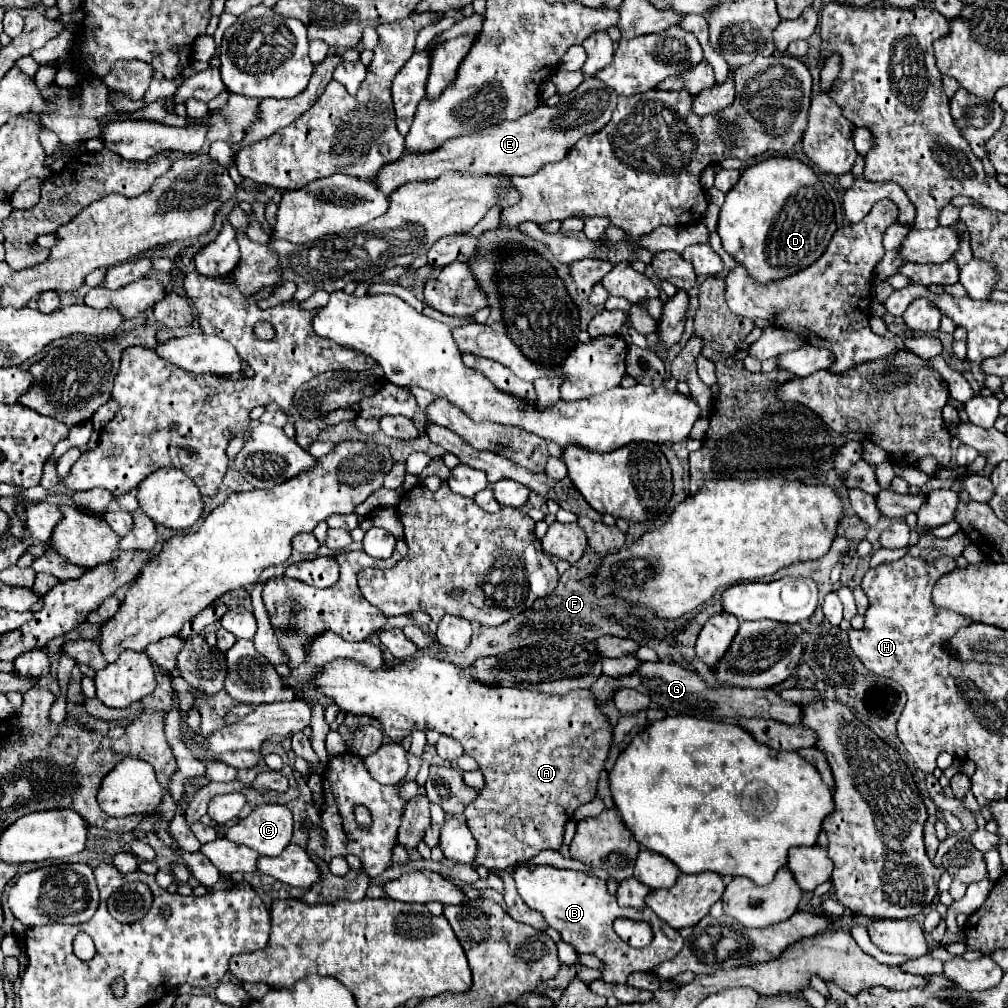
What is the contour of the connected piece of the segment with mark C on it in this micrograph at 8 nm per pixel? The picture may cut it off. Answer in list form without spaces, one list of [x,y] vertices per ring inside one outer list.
[[[282,804],[256,806],[226,834],[228,840],[256,850],[260,856],[278,856],[292,838],[292,812]]]

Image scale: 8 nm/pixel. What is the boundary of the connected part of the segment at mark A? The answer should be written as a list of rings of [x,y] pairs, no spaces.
[[[430,656],[410,658],[410,660],[404,660],[404,662],[398,662],[398,664],[390,666],[390,668],[380,668],[380,670],[372,670],[372,668],[368,668],[368,666],[364,666],[364,664],[356,662],[356,660],[332,660],[330,664],[326,664],[322,668],[316,668],[316,674],[308,682],[310,682],[314,692],[326,696],[332,704],[336,704],[340,708],[340,712],[354,714],[354,716],[376,718],[382,724],[384,734],[388,734],[392,738],[392,742],[400,742],[414,728],[420,728],[420,730],[436,728],[438,732],[456,738],[464,746],[464,752],[468,752],[478,762],[478,768],[484,774],[484,788],[482,788],[480,796],[472,804],[468,804],[468,808],[464,810],[466,824],[468,824],[470,832],[474,834],[474,838],[478,842],[478,856],[476,856],[472,866],[484,866],[488,870],[508,870],[516,862],[530,860],[536,854],[540,854],[542,850],[560,850],[562,836],[564,836],[564,824],[572,818],[572,814],[574,814],[574,810],[578,806],[582,806],[582,804],[596,798],[598,776],[600,776],[600,772],[604,768],[604,760],[606,760],[606,756],[610,752],[610,746],[612,746],[612,726],[608,724],[606,716],[600,712],[600,706],[592,700],[592,692],[576,690],[576,692],[570,692],[566,696],[544,696],[540,692],[518,690],[518,688],[488,688],[488,686],[482,686],[480,682],[476,682],[472,678],[464,678],[462,670],[456,668],[454,664],[450,664],[446,660],[436,660],[436,658],[430,658]]]

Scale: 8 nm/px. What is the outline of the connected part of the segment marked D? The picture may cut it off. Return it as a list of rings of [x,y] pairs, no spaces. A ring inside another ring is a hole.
[[[784,156],[768,158],[764,162],[758,162],[742,170],[740,180],[726,194],[726,202],[720,210],[720,220],[718,220],[718,236],[722,238],[724,250],[730,256],[734,256],[736,262],[742,264],[760,282],[786,278],[816,262],[824,254],[834,232],[836,232],[834,204],[828,192],[824,190],[822,182],[808,164]]]

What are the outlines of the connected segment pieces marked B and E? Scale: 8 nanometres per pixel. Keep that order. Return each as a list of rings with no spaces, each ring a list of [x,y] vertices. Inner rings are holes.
[[[524,866],[514,870],[514,880],[518,894],[522,900],[536,912],[544,916],[548,926],[556,928],[562,936],[564,942],[572,944],[576,952],[580,954],[594,954],[604,966],[600,968],[602,980],[608,984],[626,984],[626,978],[630,972],[636,970],[654,970],[656,964],[672,960],[680,948],[682,948],[682,938],[670,940],[662,926],[664,922],[650,910],[650,908],[628,908],[620,906],[616,896],[608,892],[606,880],[596,878],[588,872],[576,872],[576,870],[558,870],[552,866]],[[618,916],[628,916],[634,920],[648,920],[654,930],[654,940],[646,948],[632,948],[628,946],[612,928],[614,918]]]
[[[586,78],[576,92],[564,94],[560,104],[552,112],[552,106],[540,104],[528,116],[520,120],[504,120],[494,126],[488,126],[480,132],[456,136],[446,140],[432,152],[404,152],[396,162],[384,164],[374,178],[374,184],[384,194],[394,192],[398,186],[414,180],[432,180],[442,172],[468,172],[470,176],[532,176],[540,166],[548,162],[562,160],[568,154],[568,148],[576,144],[582,136],[598,132],[608,124],[612,110],[616,108],[618,94],[612,88],[604,86],[596,78]]]

